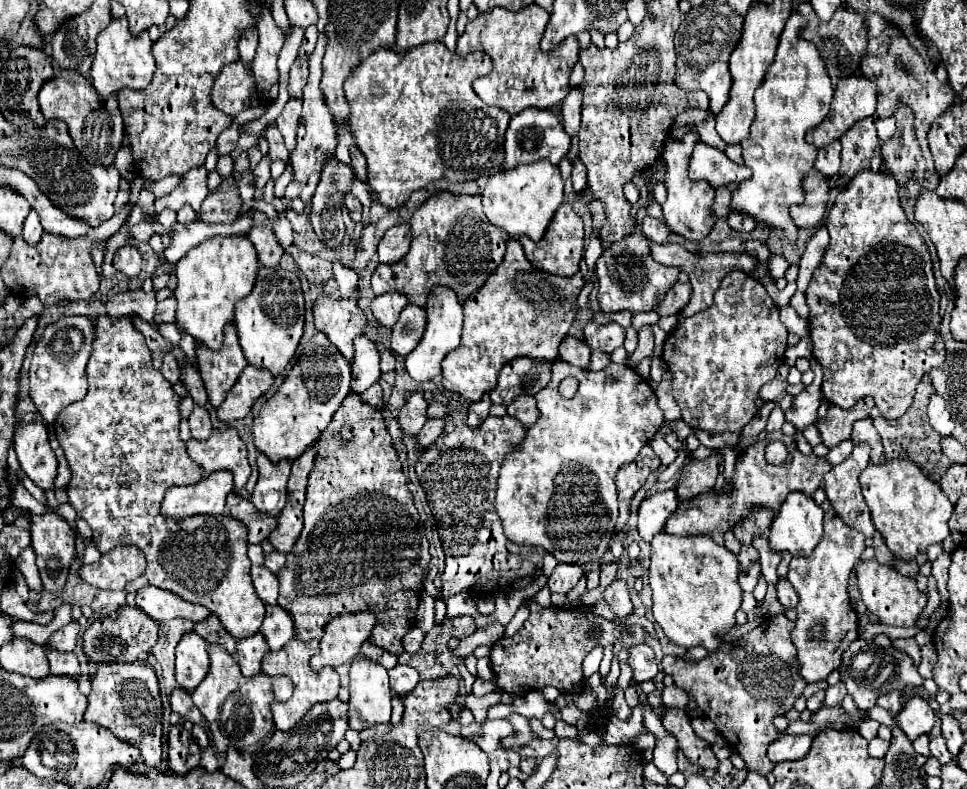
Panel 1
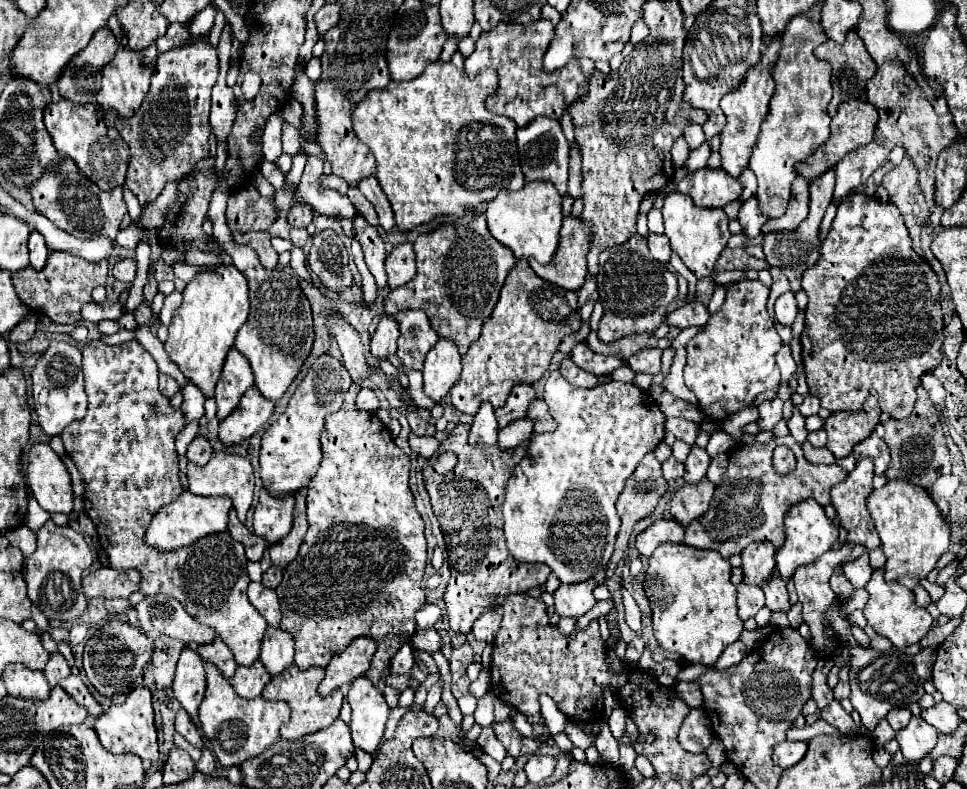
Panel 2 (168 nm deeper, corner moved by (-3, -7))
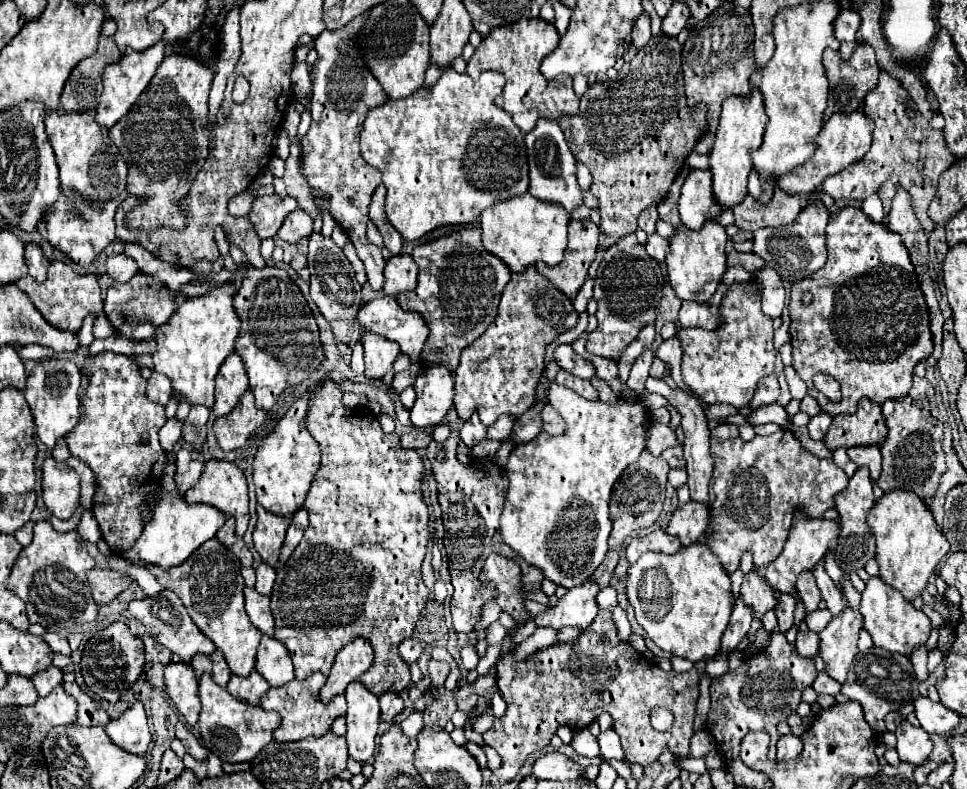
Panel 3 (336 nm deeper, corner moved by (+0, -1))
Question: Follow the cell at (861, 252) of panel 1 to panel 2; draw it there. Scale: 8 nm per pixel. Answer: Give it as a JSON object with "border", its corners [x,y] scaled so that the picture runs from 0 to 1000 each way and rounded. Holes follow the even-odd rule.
{"border":[[[883,246],[867,261],[865,276],[858,286],[856,299],[850,307],[848,319],[850,319],[850,324],[848,324],[846,335],[842,340],[836,340],[829,352],[829,368],[836,375],[836,390],[834,390],[831,421],[827,426],[827,433],[829,433],[829,459],[831,459],[831,471],[834,471],[834,487],[836,487],[838,499],[844,502],[848,507],[848,515],[858,522],[867,522],[867,520],[885,522],[893,512],[893,507],[900,502],[900,497],[904,494],[910,502],[912,522],[918,522],[922,530],[939,530],[943,525],[943,517],[947,510],[947,489],[951,484],[951,477],[960,469],[966,469],[974,456],[974,431],[976,431],[974,416],[976,416],[976,411],[974,411],[974,393],[972,393],[972,378],[970,378],[970,370],[972,370],[970,350],[966,347],[962,335],[943,317],[939,292],[935,286],[931,269],[927,269],[927,261],[920,256],[914,259],[896,246]]]}

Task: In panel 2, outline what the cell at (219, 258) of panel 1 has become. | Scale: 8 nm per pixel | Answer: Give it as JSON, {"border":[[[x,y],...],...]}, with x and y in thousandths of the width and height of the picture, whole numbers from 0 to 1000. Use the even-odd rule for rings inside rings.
{"border":[[[230,335],[223,345],[205,347],[199,357],[194,357],[188,373],[190,380],[178,403],[180,411],[176,408],[174,413],[174,431],[170,433],[170,441],[186,471],[205,489],[213,504],[219,504],[232,456],[242,441],[242,428],[248,413],[256,403],[256,355],[246,340]]]}

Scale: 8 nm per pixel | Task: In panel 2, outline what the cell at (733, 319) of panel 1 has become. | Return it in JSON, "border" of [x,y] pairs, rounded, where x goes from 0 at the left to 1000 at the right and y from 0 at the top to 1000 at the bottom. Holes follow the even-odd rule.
{"border":[[[767,355],[753,362],[747,390],[736,398],[732,411],[709,436],[709,489],[720,499],[730,530],[738,535],[747,535],[751,527],[776,515],[786,497],[802,497],[807,489],[807,469],[800,451],[809,441],[809,431],[792,393],[794,373],[796,365],[786,355]]]}

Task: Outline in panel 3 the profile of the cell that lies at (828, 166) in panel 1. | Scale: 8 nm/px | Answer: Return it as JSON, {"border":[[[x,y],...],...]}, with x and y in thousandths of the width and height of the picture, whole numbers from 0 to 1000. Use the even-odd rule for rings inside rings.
{"border":[[[849,253],[837,256],[828,266],[828,271],[824,274],[822,284],[808,286],[808,289],[787,289],[787,292],[779,294],[779,304],[781,304],[779,319],[783,324],[787,324],[793,332],[793,337],[799,337],[808,347],[808,352],[812,352],[816,357],[830,355],[832,350],[841,347],[843,342],[847,342],[853,335],[853,327],[855,327],[855,319],[853,319],[855,279],[857,279],[857,266],[851,261],[851,256]],[[826,281],[837,281],[837,284],[832,286]]]}

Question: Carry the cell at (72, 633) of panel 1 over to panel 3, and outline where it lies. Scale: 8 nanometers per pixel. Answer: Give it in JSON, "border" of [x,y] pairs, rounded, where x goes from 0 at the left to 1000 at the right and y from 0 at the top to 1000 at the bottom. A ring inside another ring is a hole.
{"border":[[[53,844],[51,849],[44,849],[42,854],[36,854],[32,862],[34,862],[40,882],[49,882],[57,869],[61,869],[65,864],[65,849],[59,847],[59,844]]]}

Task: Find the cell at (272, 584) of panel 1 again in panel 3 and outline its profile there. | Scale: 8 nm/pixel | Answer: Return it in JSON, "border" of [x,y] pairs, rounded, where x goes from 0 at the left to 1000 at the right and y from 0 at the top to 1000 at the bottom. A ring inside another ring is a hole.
{"border":[[[253,745],[253,773],[260,783],[260,788],[276,806],[282,806],[282,778],[280,778],[280,771],[278,771],[278,763],[280,758],[278,755],[272,755],[272,753],[266,753],[264,745]]]}

